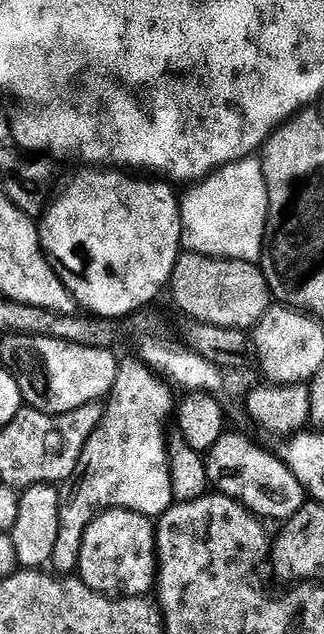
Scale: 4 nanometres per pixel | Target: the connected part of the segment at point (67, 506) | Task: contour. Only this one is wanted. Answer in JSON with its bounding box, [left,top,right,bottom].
[50,360,174,575]

